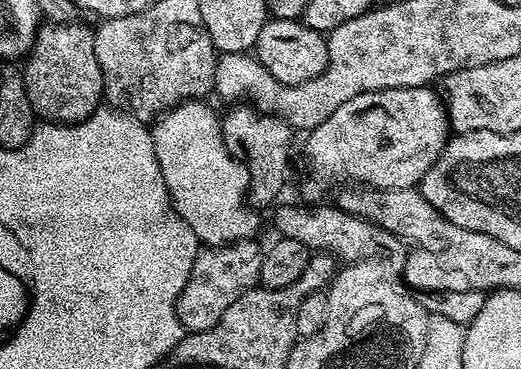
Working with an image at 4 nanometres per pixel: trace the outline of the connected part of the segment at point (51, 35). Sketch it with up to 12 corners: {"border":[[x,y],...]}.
{"border":[[41,24],[21,68],[35,116],[79,123],[103,102],[94,32]]}

